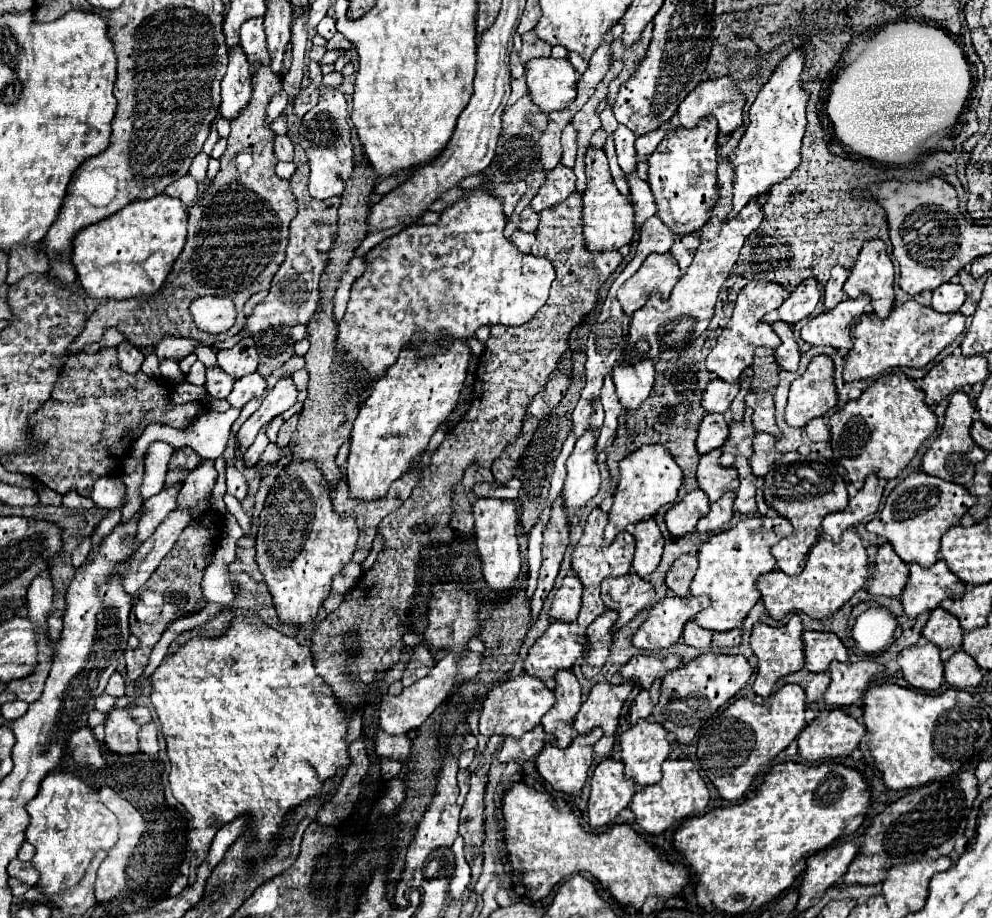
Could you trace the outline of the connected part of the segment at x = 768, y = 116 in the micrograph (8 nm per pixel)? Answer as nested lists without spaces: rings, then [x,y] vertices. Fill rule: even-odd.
[[[793,48],[791,54],[777,64],[769,82],[759,90],[757,100],[749,110],[749,126],[733,150],[731,158],[735,164],[735,186],[733,186],[733,212],[739,214],[743,206],[755,196],[763,196],[773,184],[783,182],[801,162],[801,140],[807,126],[805,108],[809,92],[803,90],[801,72],[805,66],[805,54],[801,48]]]

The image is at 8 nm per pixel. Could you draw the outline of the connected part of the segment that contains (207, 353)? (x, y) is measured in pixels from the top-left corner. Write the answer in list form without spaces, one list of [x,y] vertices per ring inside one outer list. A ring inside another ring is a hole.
[[[209,346],[197,348],[197,358],[199,358],[207,368],[215,368],[215,366],[217,366],[217,354],[215,354]]]

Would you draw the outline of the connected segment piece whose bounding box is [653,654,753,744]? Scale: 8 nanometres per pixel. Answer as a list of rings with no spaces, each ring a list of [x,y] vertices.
[[[701,654],[699,658],[663,676],[661,698],[659,704],[653,708],[653,718],[667,732],[671,732],[677,738],[677,742],[691,744],[691,740],[701,728],[701,720],[713,716],[727,700],[731,700],[749,682],[751,674],[753,668],[743,656]]]

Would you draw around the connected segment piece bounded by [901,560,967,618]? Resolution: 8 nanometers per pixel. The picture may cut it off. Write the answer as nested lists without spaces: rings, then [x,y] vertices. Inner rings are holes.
[[[945,560],[935,562],[931,568],[911,566],[909,580],[901,592],[901,604],[909,618],[919,616],[925,610],[937,608],[945,598],[959,598],[967,592],[963,584],[945,564]]]

